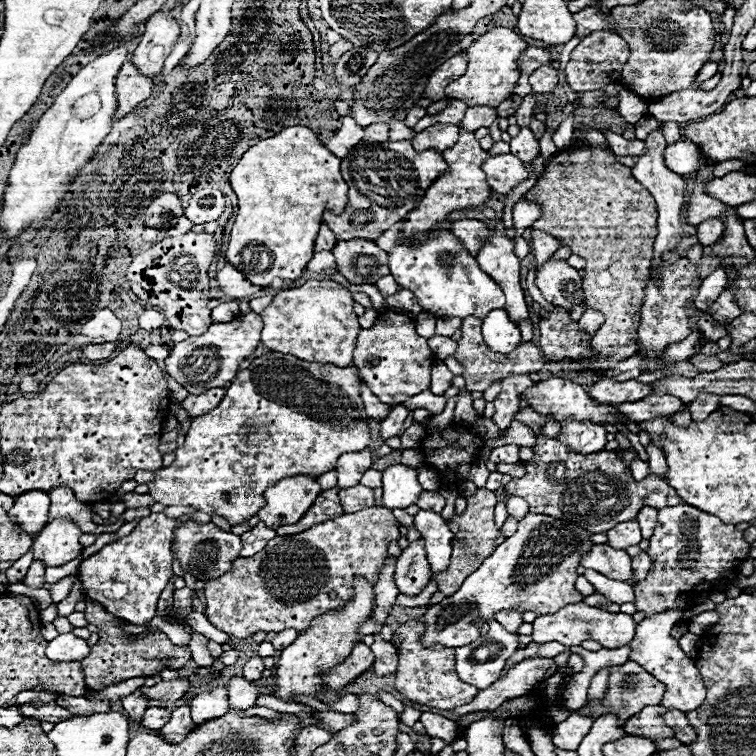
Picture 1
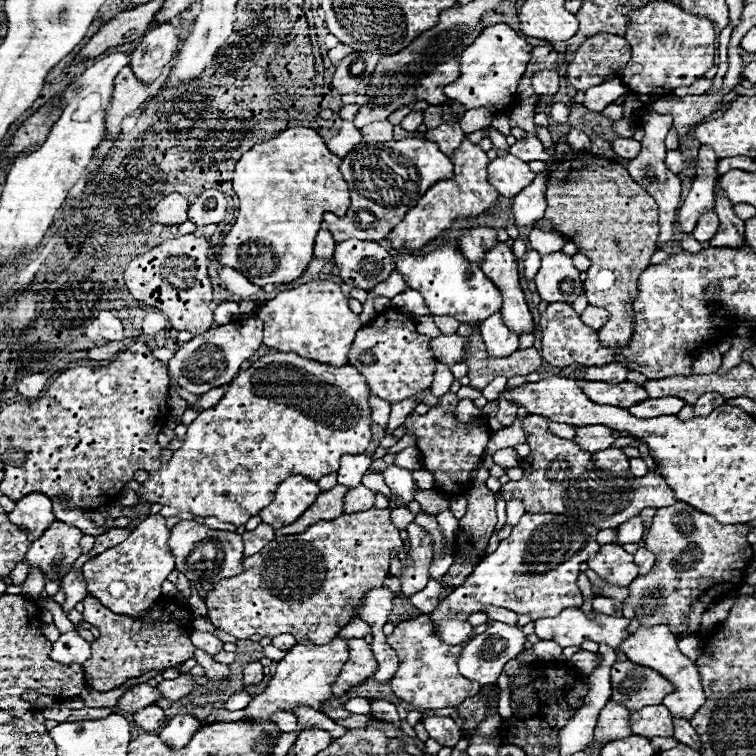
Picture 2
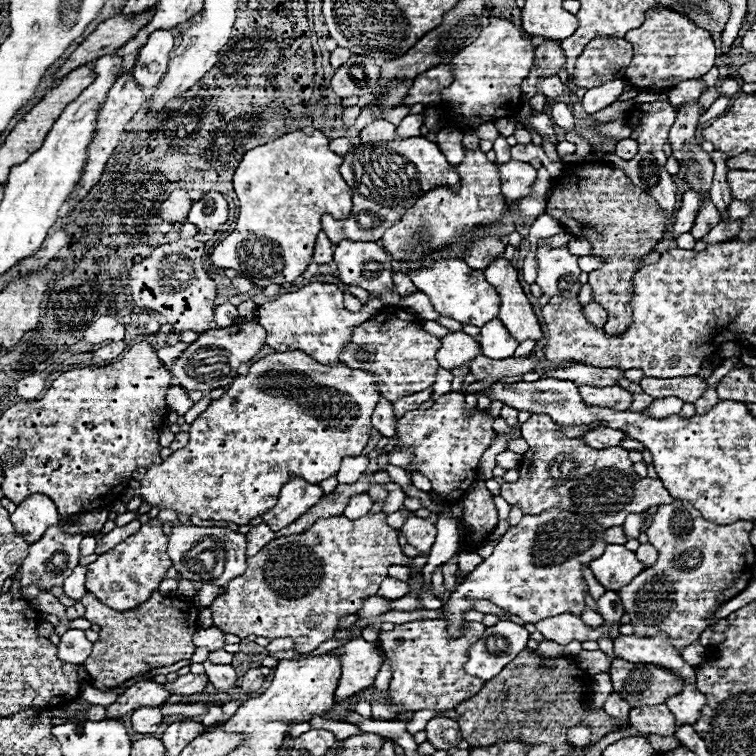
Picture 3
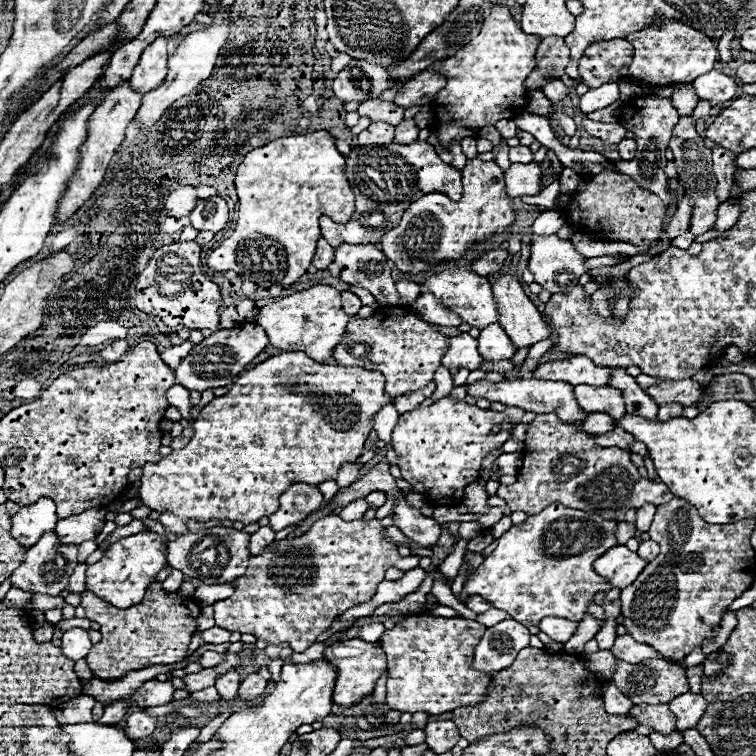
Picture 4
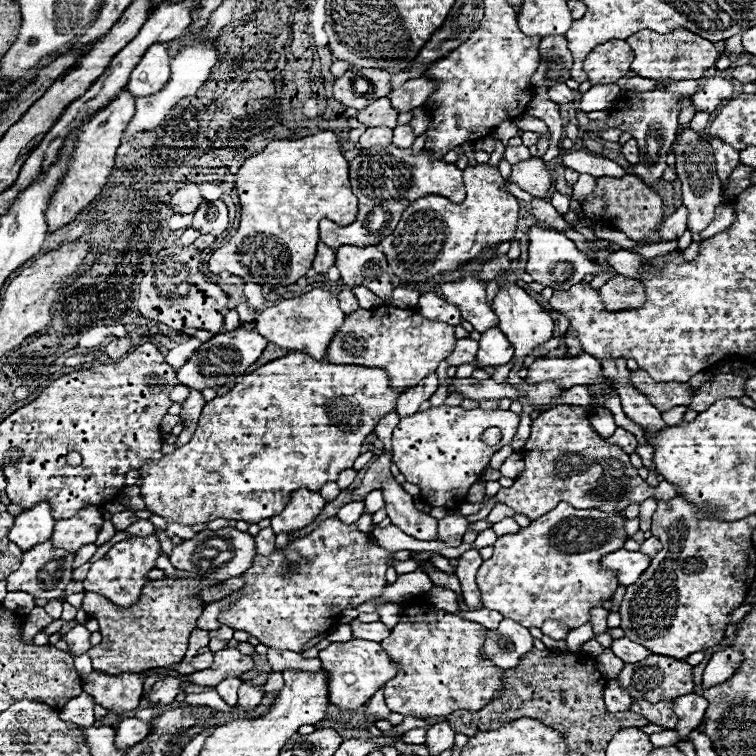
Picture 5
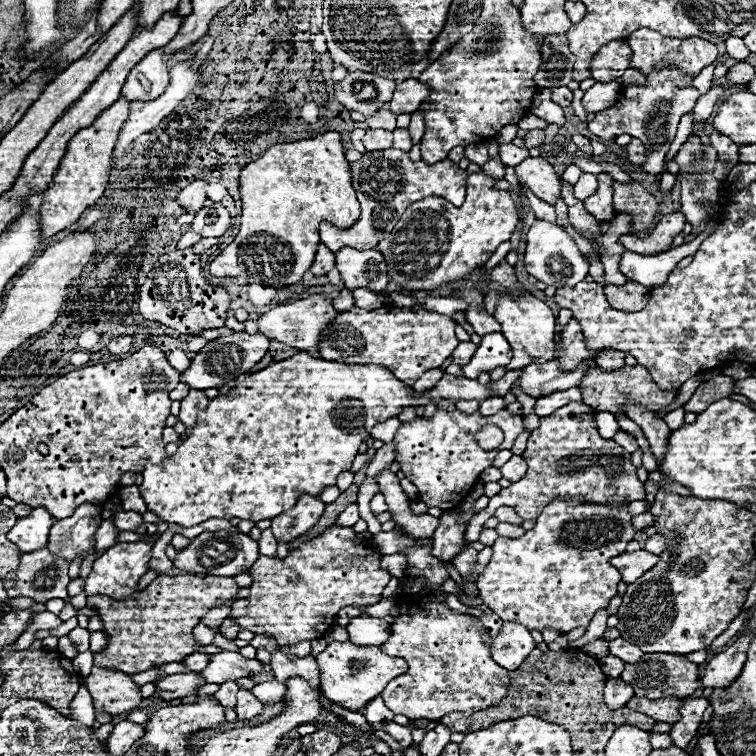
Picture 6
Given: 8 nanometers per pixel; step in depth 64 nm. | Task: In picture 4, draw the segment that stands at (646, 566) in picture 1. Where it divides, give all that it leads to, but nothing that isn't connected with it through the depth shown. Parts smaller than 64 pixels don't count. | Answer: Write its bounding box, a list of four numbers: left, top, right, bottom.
[638,540,660,562]

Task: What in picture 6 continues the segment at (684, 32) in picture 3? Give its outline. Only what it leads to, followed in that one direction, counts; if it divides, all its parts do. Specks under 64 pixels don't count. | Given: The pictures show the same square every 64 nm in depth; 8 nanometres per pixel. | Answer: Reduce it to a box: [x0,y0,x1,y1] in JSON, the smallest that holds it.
[626,28,718,76]

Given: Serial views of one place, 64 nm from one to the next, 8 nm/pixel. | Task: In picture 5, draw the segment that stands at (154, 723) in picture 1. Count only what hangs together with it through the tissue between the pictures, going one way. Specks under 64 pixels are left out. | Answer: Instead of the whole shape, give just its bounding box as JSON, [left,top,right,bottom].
[116,718,150,748]

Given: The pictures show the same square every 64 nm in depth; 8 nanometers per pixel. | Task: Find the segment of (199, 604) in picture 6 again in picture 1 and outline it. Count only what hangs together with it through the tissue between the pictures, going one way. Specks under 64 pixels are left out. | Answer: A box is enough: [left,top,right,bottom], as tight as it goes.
[80,600,192,690]

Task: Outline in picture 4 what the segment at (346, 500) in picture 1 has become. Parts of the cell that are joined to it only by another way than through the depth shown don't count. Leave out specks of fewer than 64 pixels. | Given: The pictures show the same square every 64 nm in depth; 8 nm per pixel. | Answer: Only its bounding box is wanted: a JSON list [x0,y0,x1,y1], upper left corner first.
[338,498,370,520]

